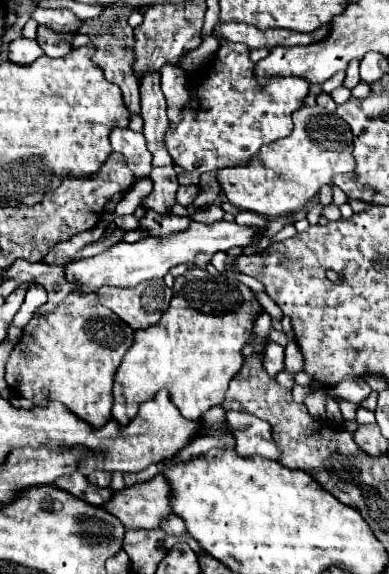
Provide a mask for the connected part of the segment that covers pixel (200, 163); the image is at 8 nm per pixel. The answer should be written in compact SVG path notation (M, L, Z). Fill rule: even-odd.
M220 42L204 78L190 86L190 100L182 122L166 132L166 148L186 172L212 172L246 164L262 146L290 134L290 116L302 106L308 82L302 78L274 78L264 88L254 80L254 62L244 44Z

